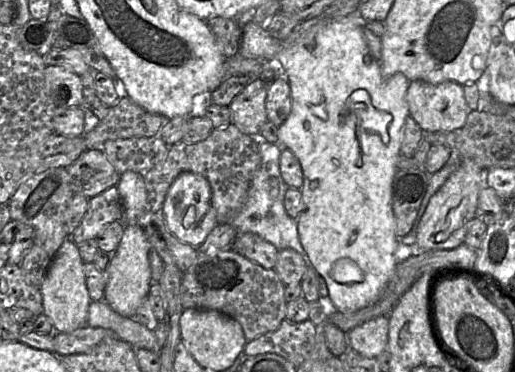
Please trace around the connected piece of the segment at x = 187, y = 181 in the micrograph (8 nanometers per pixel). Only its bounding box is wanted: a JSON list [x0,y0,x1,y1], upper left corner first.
[161,172,217,248]

